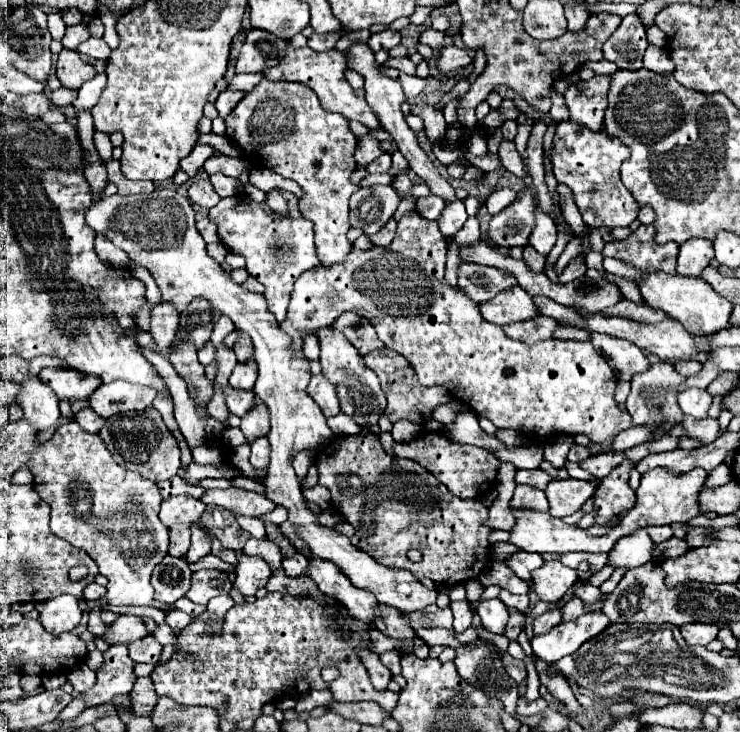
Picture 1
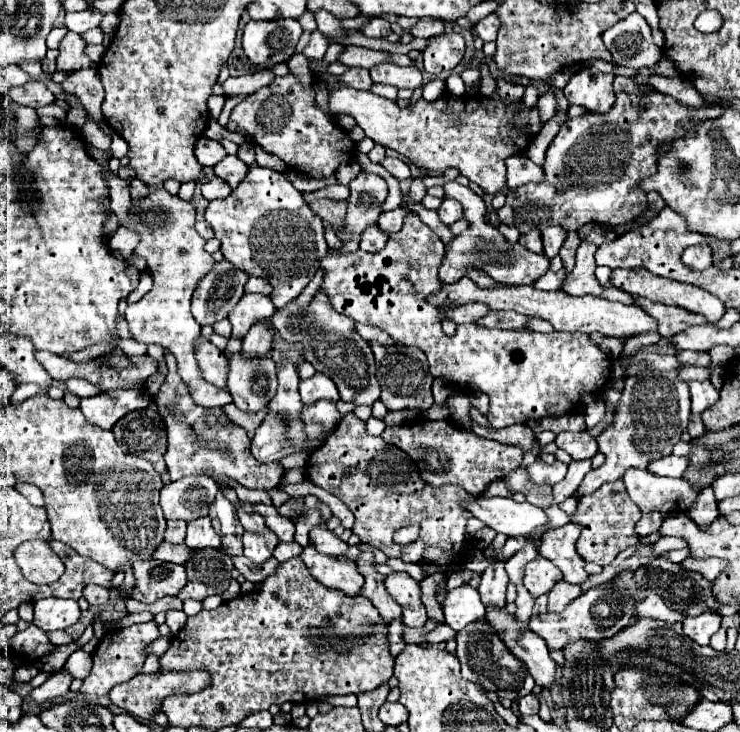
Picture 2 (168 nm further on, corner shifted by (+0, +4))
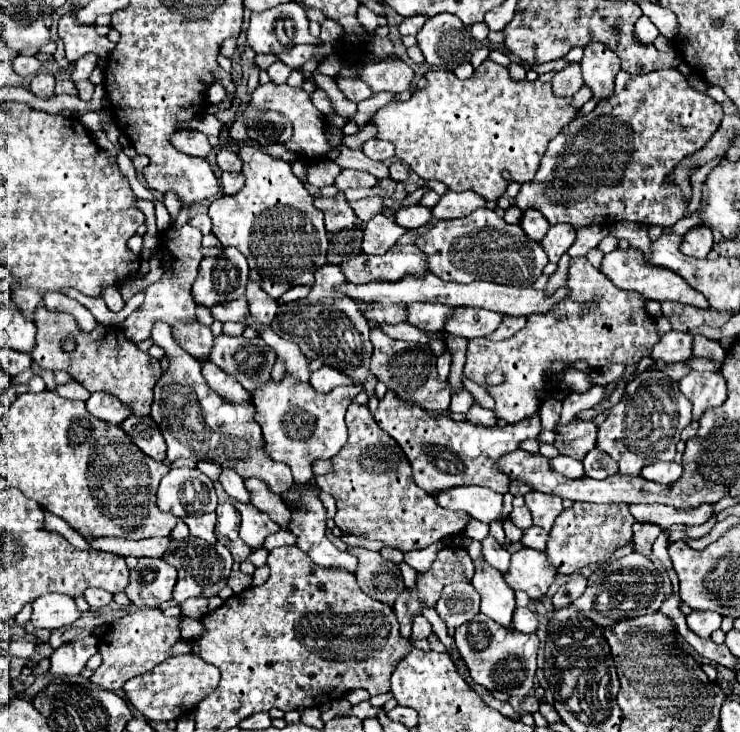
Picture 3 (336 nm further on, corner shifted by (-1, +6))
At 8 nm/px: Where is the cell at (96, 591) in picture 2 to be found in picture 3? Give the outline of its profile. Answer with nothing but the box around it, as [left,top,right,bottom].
[83,589,113,611]

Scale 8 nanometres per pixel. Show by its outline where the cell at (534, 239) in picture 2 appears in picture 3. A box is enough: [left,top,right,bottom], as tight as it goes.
[521,209,551,241]

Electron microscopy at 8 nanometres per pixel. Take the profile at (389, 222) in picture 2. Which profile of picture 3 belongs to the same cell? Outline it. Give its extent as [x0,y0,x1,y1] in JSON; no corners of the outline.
[395,205,433,229]

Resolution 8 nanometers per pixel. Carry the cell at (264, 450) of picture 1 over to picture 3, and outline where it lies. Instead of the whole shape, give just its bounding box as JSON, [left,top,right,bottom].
[249,373,363,484]

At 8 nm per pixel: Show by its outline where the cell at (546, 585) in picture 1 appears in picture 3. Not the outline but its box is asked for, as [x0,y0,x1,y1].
[503,547,555,601]

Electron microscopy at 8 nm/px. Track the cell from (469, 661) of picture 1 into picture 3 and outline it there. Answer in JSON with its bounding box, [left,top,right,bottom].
[453,613,539,699]

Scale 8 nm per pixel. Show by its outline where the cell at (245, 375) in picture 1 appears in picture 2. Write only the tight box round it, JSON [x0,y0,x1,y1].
[240,323,272,359]

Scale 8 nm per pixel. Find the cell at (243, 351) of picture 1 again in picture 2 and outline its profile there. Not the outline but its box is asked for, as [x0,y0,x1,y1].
[228,293,274,339]

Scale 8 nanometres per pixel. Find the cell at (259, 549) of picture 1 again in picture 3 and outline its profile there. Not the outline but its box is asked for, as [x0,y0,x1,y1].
[219,469,249,503]

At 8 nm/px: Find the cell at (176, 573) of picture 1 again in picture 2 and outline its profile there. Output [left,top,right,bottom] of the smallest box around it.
[132,559,186,603]

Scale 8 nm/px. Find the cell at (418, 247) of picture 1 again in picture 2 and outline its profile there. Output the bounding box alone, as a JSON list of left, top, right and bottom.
[320,179,612,429]

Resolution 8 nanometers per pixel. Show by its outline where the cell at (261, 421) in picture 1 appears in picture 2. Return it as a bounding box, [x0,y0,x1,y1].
[228,353,276,413]

